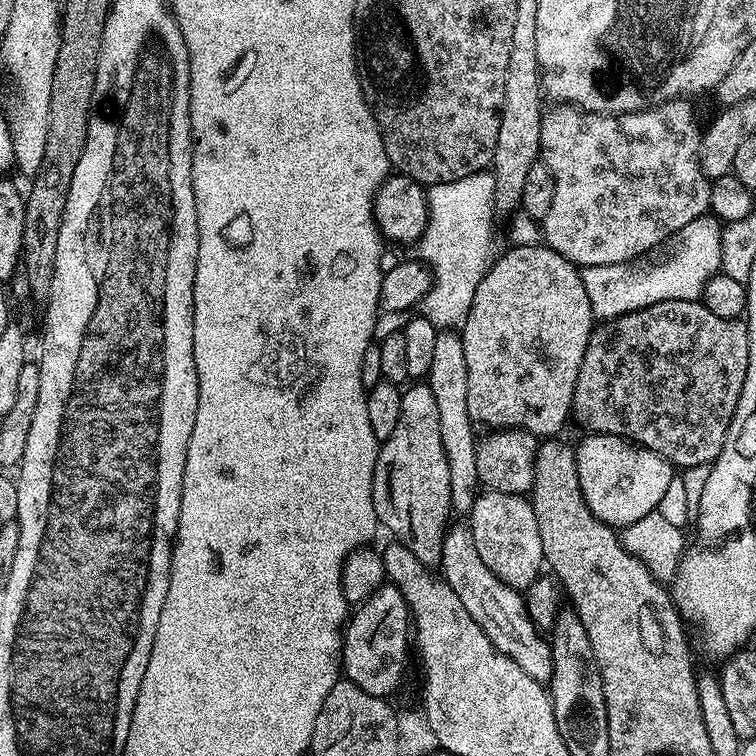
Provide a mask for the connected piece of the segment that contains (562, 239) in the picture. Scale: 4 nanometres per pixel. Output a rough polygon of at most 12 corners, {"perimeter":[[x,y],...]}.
{"perimeter":[[687,99],[552,106],[542,240],[623,264],[705,215]]}

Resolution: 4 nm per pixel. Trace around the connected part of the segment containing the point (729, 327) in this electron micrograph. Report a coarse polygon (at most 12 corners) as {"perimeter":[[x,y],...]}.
{"perimeter":[[663,300],[593,327],[571,415],[669,464],[718,458],[743,319]]}

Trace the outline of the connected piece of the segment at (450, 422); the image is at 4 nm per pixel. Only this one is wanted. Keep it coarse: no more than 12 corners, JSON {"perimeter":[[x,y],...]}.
{"perimeter":[[437,331],[426,383],[438,401],[452,511],[481,487],[459,331]]}

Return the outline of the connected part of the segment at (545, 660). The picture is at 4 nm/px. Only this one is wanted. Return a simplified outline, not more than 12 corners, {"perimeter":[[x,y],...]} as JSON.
{"perimeter":[[467,523],[444,533],[444,581],[486,638],[530,678],[552,645],[525,597],[482,562]]}

